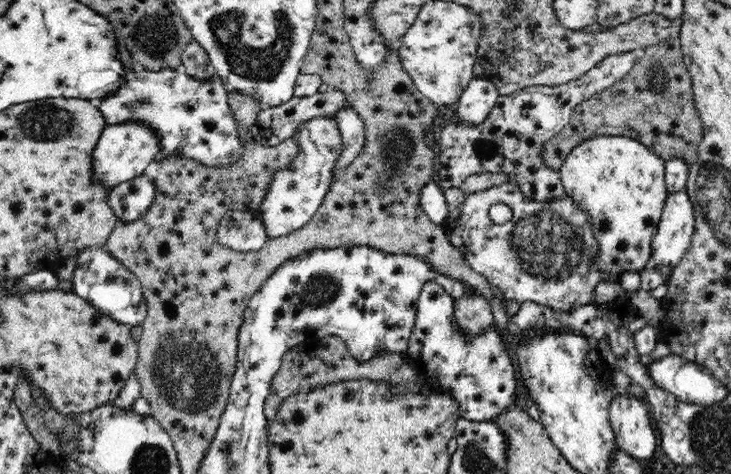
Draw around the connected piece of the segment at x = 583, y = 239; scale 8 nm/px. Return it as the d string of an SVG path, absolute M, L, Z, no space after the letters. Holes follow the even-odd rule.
M509 181L502 183L501 185L490 187L474 193L464 193L462 189L456 186L456 188L444 189L444 196L446 197L446 203L448 203L448 218L446 218L445 222L440 224L440 226L444 229L444 234L446 234L448 239L450 239L452 245L460 250L464 260L468 261L468 264L470 264L470 266L474 269L474 272L481 274L490 284L494 284L494 286L500 288L500 292L504 294L505 300L516 300L516 302L520 303L524 301L532 301L540 305L568 312L574 310L577 306L594 303L594 288L600 281L609 280L609 278L607 278L607 274L605 274L603 271L600 271L599 268L596 267L596 242L595 238L593 238L593 232L591 231L591 223L584 224L584 220L588 220L587 214L585 214L581 208L576 207L576 204L572 203L572 200L568 199L567 196L564 196L564 198L552 198L552 200L544 200L544 202L536 202L535 200L526 198L521 193L518 185L515 182ZM498 202L508 204L512 210L511 221L502 225L492 223L487 213L488 208L490 208L492 204L496 204Z

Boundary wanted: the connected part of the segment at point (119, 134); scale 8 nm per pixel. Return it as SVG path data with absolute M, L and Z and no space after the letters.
M126 121L124 124L107 126L92 152L92 171L95 172L96 183L102 183L108 190L112 190L117 184L142 175L148 164L158 159L159 153L158 133L147 124Z

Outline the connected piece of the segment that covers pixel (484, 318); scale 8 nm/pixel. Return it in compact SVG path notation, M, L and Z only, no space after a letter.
M482 294L456 298L454 316L457 324L461 326L461 332L468 333L469 336L483 333L484 328L488 328L490 324L495 326L491 302Z

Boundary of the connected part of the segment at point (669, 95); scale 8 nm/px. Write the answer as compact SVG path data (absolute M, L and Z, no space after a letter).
M670 38L658 44L648 46L641 50L640 58L636 64L620 80L608 88L597 92L588 100L577 104L572 109L568 125L556 136L543 144L541 158L543 163L551 170L559 170L564 160L578 144L596 136L628 136L640 141L650 151L655 152L660 158L668 160L674 157L682 158L688 166L694 166L698 160L698 148L703 136L703 123L693 97L693 84L684 59L681 58L681 42L679 38Z

